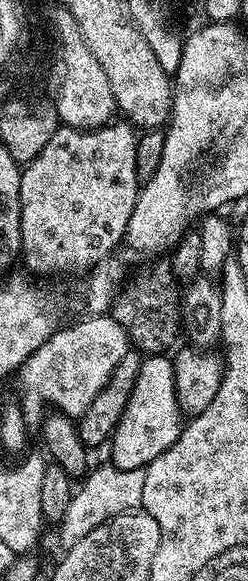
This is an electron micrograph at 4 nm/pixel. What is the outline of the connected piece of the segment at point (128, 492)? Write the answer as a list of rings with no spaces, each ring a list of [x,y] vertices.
[[[104,464],[94,470],[95,467],[78,483],[77,489],[69,500],[69,508],[65,512],[63,521],[58,523],[59,538],[63,541],[64,547],[72,546],[77,540],[89,536],[89,532],[93,532],[93,528],[106,522],[112,514],[124,514],[130,510],[140,509],[143,505],[145,469],[117,468]]]

